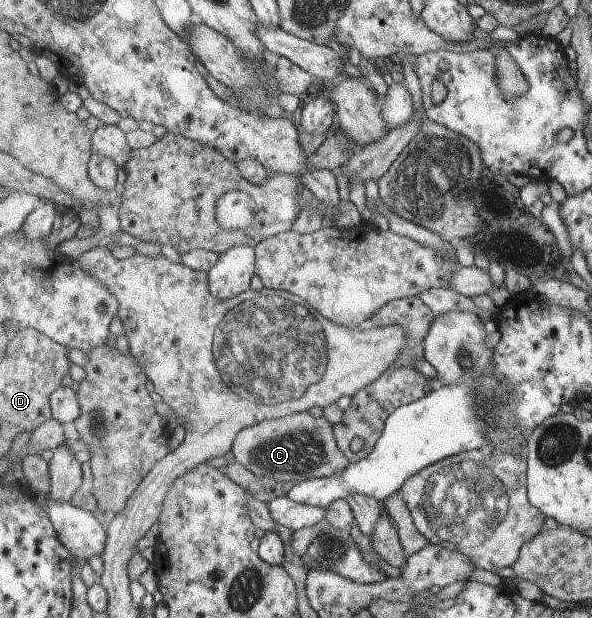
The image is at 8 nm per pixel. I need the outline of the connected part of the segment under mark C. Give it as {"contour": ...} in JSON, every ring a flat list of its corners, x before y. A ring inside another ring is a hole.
{"contour":[[307,411,280,419,267,419,258,425,243,429,235,439,232,454,237,463,251,470,255,476,273,476,277,480,291,480,291,482,339,475,351,464,350,458,347,458,347,455,338,447,334,426,323,416,313,418]]}

